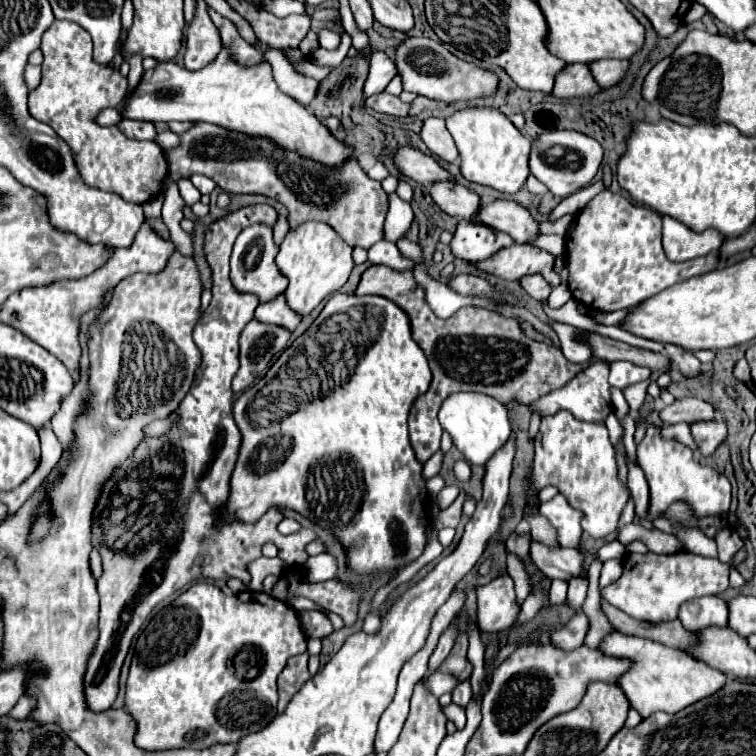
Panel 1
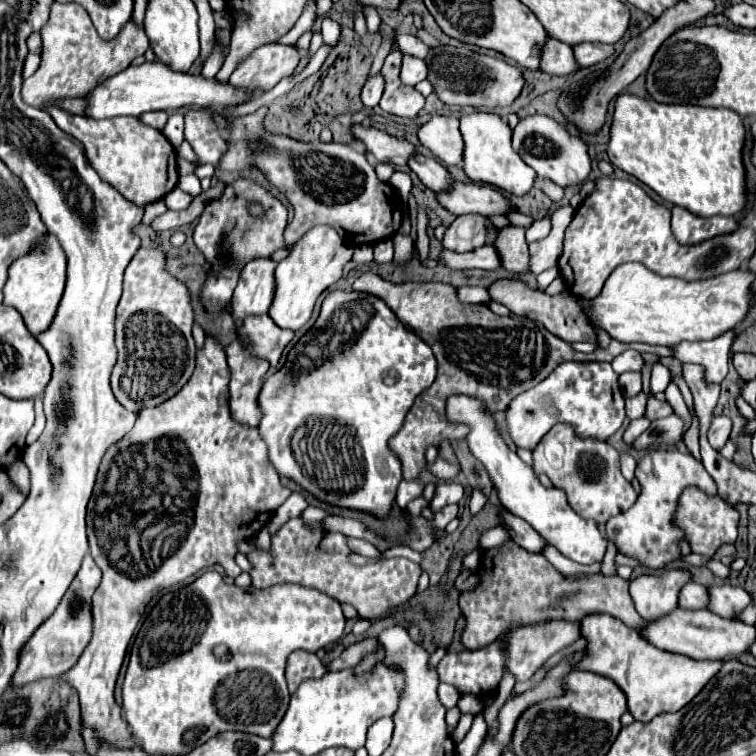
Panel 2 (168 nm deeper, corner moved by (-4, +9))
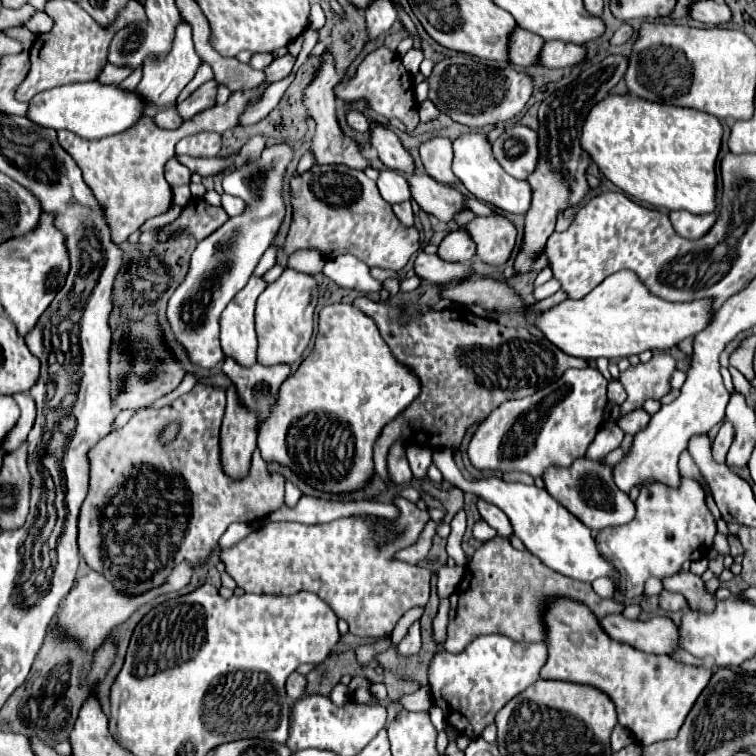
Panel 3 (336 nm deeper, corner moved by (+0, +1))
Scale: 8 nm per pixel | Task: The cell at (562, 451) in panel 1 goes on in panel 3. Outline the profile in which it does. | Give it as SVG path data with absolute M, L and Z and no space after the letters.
M581 457L575 459L575 463L571 463L569 467L551 465L543 473L543 481L549 495L553 495L567 511L571 511L579 521L583 521L593 531L611 525L625 525L635 515L635 503L627 493L619 491L619 487L613 481L613 467L605 465L603 459L593 461L589 457Z

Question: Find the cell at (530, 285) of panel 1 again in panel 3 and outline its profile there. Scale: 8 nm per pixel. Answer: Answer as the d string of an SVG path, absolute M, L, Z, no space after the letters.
M475 217L467 225L473 241L477 245L477 257L487 265L505 265L515 249L517 229L515 225L503 217Z

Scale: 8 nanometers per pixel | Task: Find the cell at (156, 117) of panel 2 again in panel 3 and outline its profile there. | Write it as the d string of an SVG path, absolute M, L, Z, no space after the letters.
M165 109L165 111L157 113L157 115L153 117L153 121L155 121L155 125L157 125L159 129L177 129L177 127L181 125L181 117L177 115L175 109Z

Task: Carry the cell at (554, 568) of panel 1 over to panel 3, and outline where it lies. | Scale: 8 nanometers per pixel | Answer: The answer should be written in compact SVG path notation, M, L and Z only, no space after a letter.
M481 499L477 501L477 507L479 507L481 517L497 531L499 537L505 537L505 539L513 537L513 527L509 525L509 519L503 515L503 511L499 507L493 507L491 503L485 503Z

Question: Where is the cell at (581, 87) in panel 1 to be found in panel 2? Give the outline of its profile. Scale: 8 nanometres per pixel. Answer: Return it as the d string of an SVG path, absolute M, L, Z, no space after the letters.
M547 37L545 47L541 49L541 71L551 75L569 75L579 69L579 65L573 59L573 51L569 45Z

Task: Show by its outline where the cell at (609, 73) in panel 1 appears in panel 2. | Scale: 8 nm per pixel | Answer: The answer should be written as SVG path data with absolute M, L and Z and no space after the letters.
M581 43L581 47L571 47L571 49L579 67L595 65L613 53L613 47L603 43Z

